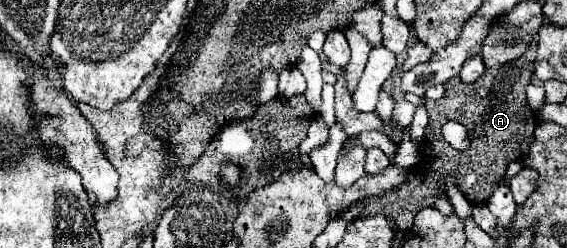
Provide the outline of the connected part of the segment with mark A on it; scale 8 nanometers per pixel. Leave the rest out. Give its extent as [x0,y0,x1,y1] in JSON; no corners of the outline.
[363,42,537,230]

